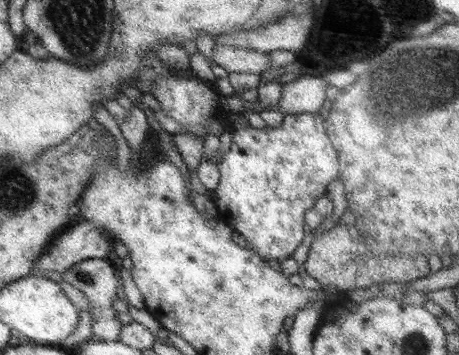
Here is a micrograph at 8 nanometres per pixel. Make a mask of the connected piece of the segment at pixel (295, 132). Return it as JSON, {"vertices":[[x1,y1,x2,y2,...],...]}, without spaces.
{"vertices":[[300,113,300,114,285,114,283,123,276,128,268,127,267,129,258,129,252,125,244,126,240,123,232,124,228,118,224,120,225,128,230,131,232,143,228,152,223,156,223,159,217,164,219,166,219,173,221,174,220,182,215,188,213,201,217,206,219,219,222,220,226,226,231,227,233,231,238,232,248,242,248,249,260,256,265,261,276,260,282,262,292,258,293,253,302,244,304,240,305,217,304,214,307,210,313,208,317,198,327,194,326,188,328,183,336,180,339,175,338,155,334,150,333,144,327,135,325,124,320,113]]}

